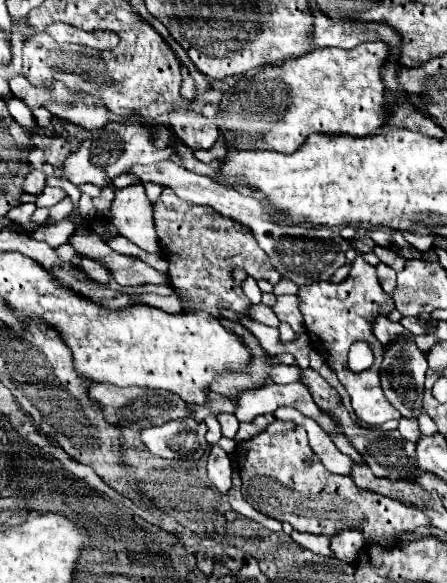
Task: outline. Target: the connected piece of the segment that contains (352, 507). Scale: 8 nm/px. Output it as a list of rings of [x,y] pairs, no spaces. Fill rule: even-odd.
[[[274,421],[256,437],[238,443],[238,451],[242,493],[248,503],[272,519],[288,521],[296,531],[330,537],[338,529],[362,529],[366,541],[392,545],[400,533],[420,531],[430,525],[422,511],[410,509],[384,495],[358,489],[356,485],[350,487],[350,477],[330,473],[310,449],[306,431],[294,423]],[[316,501],[320,501],[322,507],[316,507]]]

